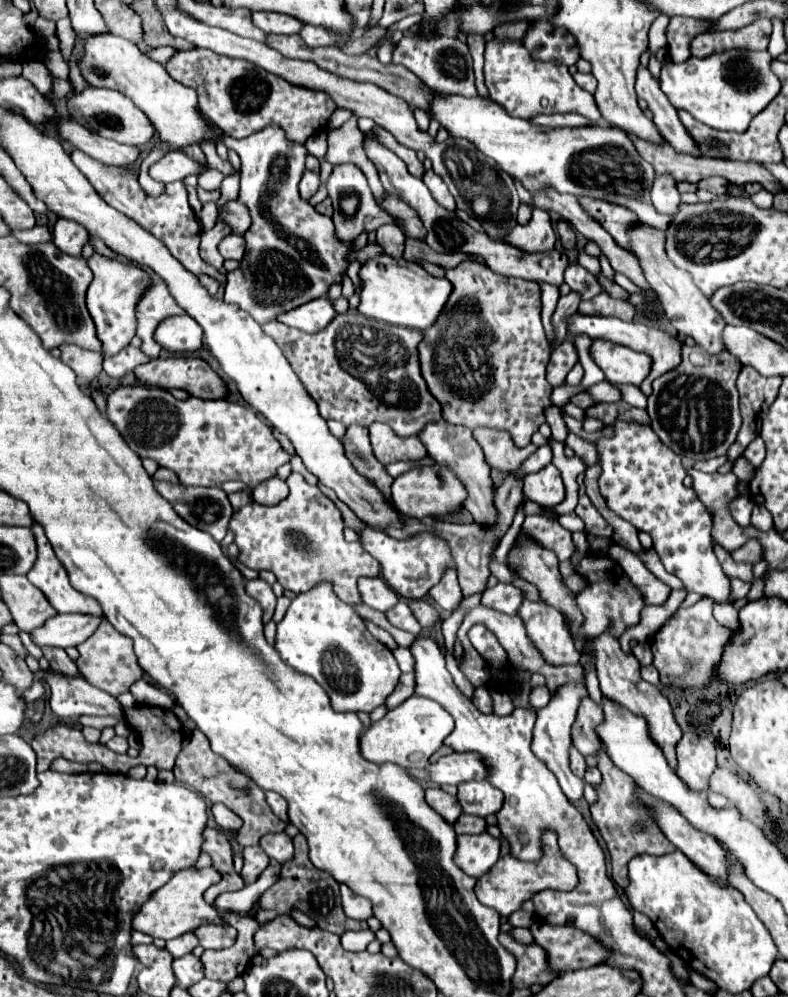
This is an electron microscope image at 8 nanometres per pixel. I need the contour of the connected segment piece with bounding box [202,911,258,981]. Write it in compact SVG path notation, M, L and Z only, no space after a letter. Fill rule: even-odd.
M222 913L222 919L238 929L238 939L230 949L208 949L202 953L204 973L208 979L216 981L232 981L242 975L248 967L248 961L254 957L254 933L258 929L258 921L254 917L240 917L238 913Z

